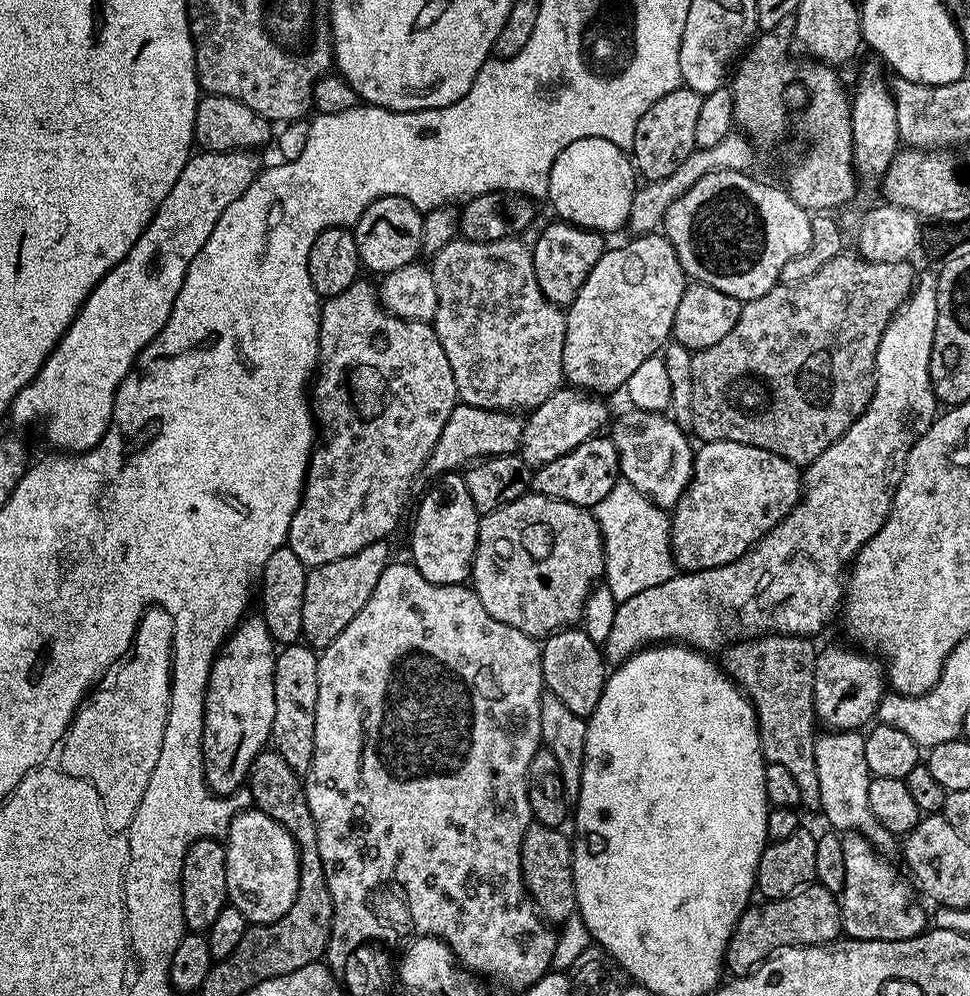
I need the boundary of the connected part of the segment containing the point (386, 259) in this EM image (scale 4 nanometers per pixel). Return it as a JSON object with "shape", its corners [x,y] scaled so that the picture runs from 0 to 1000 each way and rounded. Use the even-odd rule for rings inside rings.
{"shape":[[[395,197],[379,205],[363,229],[372,266],[378,272],[380,269],[387,275],[395,275],[426,264],[435,253],[436,222],[437,214],[416,197]]]}

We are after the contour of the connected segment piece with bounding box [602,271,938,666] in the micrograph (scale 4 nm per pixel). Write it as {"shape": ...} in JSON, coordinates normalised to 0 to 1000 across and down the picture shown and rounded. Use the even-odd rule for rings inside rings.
{"shape":[[[964,272],[961,273],[953,273],[943,278],[942,284],[940,286],[939,293],[936,294],[936,298],[928,305],[928,309],[921,313],[920,318],[918,319],[918,323],[913,327],[913,331],[909,335],[909,339],[905,343],[905,351],[903,352],[903,377],[898,385],[899,387],[899,399],[897,400],[897,404],[895,405],[895,410],[888,416],[888,418],[882,421],[881,424],[872,432],[872,436],[868,436],[868,440],[864,440],[853,450],[853,452],[844,458],[842,462],[837,463],[836,466],[832,467],[831,473],[827,478],[827,497],[825,503],[818,508],[818,510],[812,513],[810,516],[810,520],[806,520],[806,524],[802,524],[802,528],[798,528],[794,531],[794,533],[787,538],[777,547],[772,554],[769,555],[765,560],[761,560],[757,564],[753,564],[748,568],[740,568],[739,570],[729,570],[728,572],[724,572],[723,574],[706,574],[702,573],[700,576],[696,576],[689,583],[682,584],[681,587],[671,588],[670,591],[662,592],[661,595],[654,597],[654,599],[646,601],[645,603],[641,603],[636,605],[635,615],[633,616],[633,627],[629,632],[628,640],[622,645],[621,654],[625,660],[626,666],[628,668],[634,669],[644,663],[647,662],[648,659],[653,659],[654,656],[659,655],[661,651],[665,650],[665,648],[669,647],[675,649],[681,645],[704,645],[710,651],[716,651],[727,657],[737,656],[737,651],[745,652],[747,649],[754,648],[756,645],[762,645],[764,643],[770,643],[777,639],[791,639],[793,637],[803,637],[806,639],[828,639],[830,641],[840,640],[840,635],[845,635],[849,630],[853,629],[854,626],[857,624],[858,621],[863,621],[864,615],[868,610],[868,603],[870,601],[870,595],[872,593],[872,571],[877,567],[878,563],[882,561],[884,556],[889,552],[889,548],[893,544],[897,544],[897,540],[901,540],[901,536],[905,536],[905,532],[907,529],[911,527],[913,524],[913,520],[915,519],[916,514],[920,512],[920,501],[922,500],[922,496],[924,495],[924,489],[928,486],[928,479],[932,476],[932,465],[934,464],[934,460],[936,459],[936,451],[940,450],[944,447],[944,442],[947,438],[955,433],[957,429],[961,427],[961,423],[966,421],[967,413],[965,414],[965,410],[967,411],[967,403],[965,401],[965,397],[963,396],[963,392],[961,391],[961,381],[959,380],[959,351],[963,347],[963,327],[965,326],[965,320],[967,319],[967,303],[965,302],[965,278],[966,274]]]}

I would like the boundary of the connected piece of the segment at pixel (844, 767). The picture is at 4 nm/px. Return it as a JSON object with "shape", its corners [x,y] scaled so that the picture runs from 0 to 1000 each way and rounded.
{"shape":[[[857,733],[851,734],[848,737],[842,738],[841,748],[839,749],[839,765],[843,765],[843,785],[845,786],[845,809],[844,814],[849,815],[849,819],[855,823],[857,830],[861,832],[863,836],[866,837],[886,837],[892,839],[898,847],[903,850],[903,854],[908,857],[920,857],[920,854],[925,854],[926,843],[925,840],[918,833],[913,833],[909,830],[906,825],[901,821],[901,817],[897,813],[897,785],[899,784],[899,779],[895,774],[893,769],[893,749],[891,748],[892,736],[890,734],[884,733],[880,735],[859,735]]]}

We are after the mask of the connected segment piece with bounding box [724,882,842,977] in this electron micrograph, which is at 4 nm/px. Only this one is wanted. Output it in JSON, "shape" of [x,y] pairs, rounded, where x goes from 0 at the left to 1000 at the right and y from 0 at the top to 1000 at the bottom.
{"shape":[[[840,886],[828,891],[816,900],[805,904],[776,907],[761,922],[759,933],[748,950],[746,970],[756,981],[778,976],[793,960],[806,952],[834,948],[857,948],[867,939],[866,906],[863,897],[852,894]]]}

